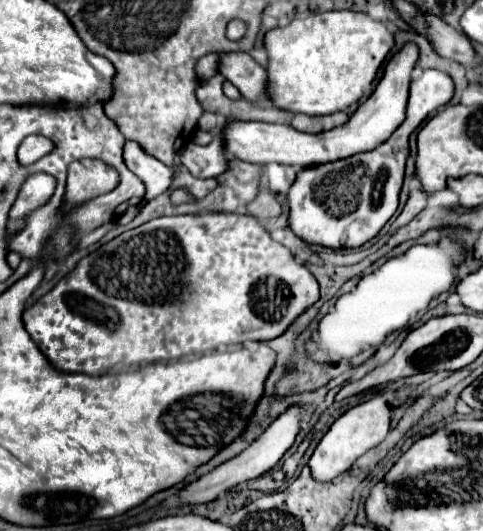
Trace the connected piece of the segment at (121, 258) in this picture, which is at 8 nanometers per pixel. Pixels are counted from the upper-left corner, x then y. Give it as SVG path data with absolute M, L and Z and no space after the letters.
M202 213L202 215L172 215L172 217L156 217L136 229L130 229L122 233L122 237L116 237L108 243L104 243L98 251L86 255L78 261L76 269L70 271L62 281L56 283L56 287L46 293L42 299L38 299L32 307L28 307L22 315L24 327L32 341L38 345L38 349L46 355L46 359L66 373L90 373L90 375L102 375L108 367L116 363L152 363L152 361L170 361L180 359L184 355L196 355L202 351L212 351L218 345L230 345L230 343L244 343L244 341L268 341L278 337L292 321L298 317L310 303L318 299L318 281L310 275L310 271L296 263L292 253L276 243L268 231L252 217L252 215L236 215L236 213Z

